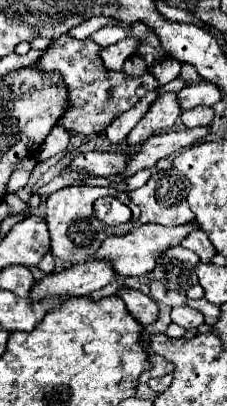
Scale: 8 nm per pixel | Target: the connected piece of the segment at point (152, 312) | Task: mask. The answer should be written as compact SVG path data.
M122 288L116 296L122 296L124 298L124 304L126 304L126 310L142 324L150 324L158 318L158 304L148 298L146 294L142 294L140 290L132 290L132 288Z

